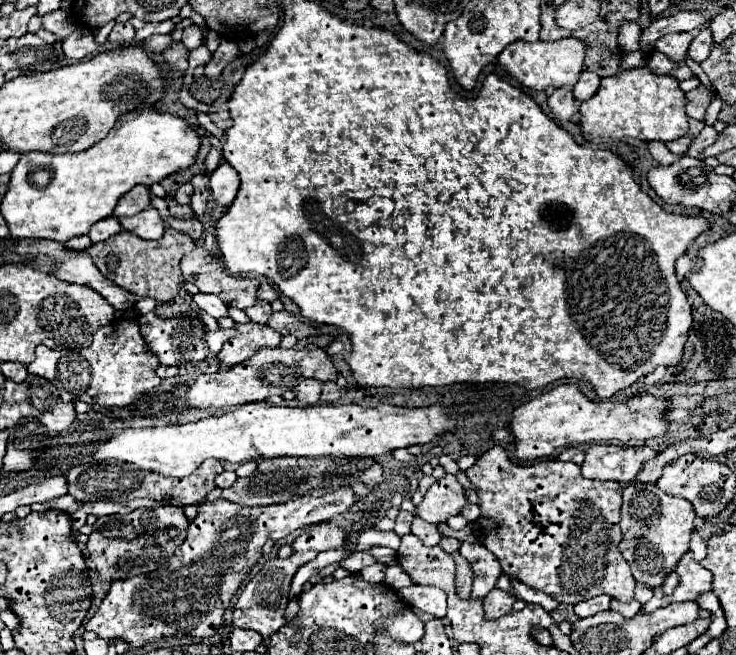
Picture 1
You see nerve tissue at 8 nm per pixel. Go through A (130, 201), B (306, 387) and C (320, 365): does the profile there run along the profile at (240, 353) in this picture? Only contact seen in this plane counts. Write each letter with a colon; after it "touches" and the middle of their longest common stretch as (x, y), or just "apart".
A: apart
B: apart
C: touches (249, 357)

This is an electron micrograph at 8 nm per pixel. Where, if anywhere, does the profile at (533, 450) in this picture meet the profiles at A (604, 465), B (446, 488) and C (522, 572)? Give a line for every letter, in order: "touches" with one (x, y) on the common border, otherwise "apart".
A: touches (599, 443)
B: apart
C: touches (537, 460)

